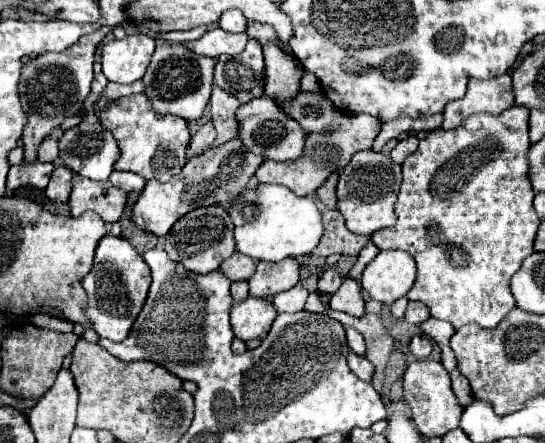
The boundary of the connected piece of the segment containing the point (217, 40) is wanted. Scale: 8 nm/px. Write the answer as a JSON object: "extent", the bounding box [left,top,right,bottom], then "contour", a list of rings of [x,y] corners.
{"extent":[184,27,248,59],"contour":[[[214,27],[210,31],[206,31],[200,39],[196,41],[186,41],[184,45],[194,51],[196,55],[206,55],[216,59],[218,55],[238,55],[244,51],[248,43],[248,35],[246,33],[226,33],[220,27]]]}

